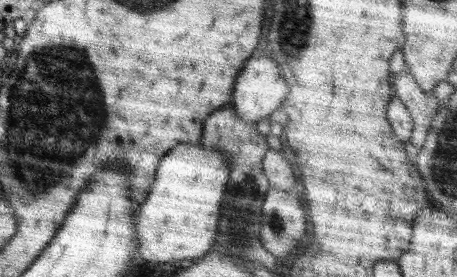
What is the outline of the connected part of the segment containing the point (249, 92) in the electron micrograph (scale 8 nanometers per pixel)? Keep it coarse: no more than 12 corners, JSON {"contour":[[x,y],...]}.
{"contour":[[268,56],[250,58],[230,102],[244,122],[282,106],[289,84]]}

